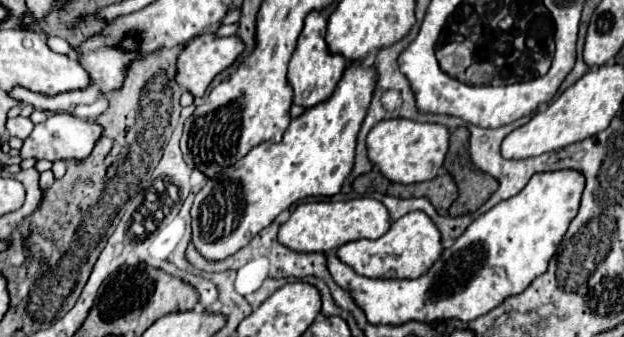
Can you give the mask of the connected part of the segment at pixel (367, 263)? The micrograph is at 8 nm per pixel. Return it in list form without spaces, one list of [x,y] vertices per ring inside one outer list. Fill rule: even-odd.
[[[409,212],[395,220],[389,232],[377,240],[355,240],[337,250],[337,256],[349,264],[357,274],[369,278],[417,278],[425,274],[441,258],[441,232],[431,218],[421,212]]]

